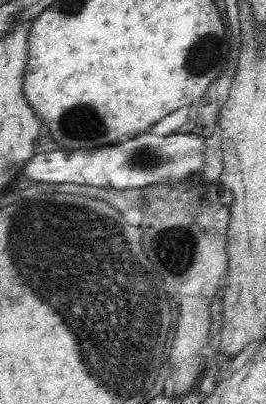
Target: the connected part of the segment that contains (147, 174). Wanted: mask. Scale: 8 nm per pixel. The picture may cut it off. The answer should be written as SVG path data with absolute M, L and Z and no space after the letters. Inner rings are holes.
M143 133L140 138L133 136L126 141L121 141L114 146L102 148L81 148L79 152L63 152L53 148L54 145L49 135L42 134L38 139L38 154L28 163L24 173L31 180L45 183L77 183L77 185L95 186L98 188L127 190L145 188L155 181L161 181L163 177L178 177L185 173L199 172L203 165L203 143L204 137L197 134L174 134L169 136L154 136Z

